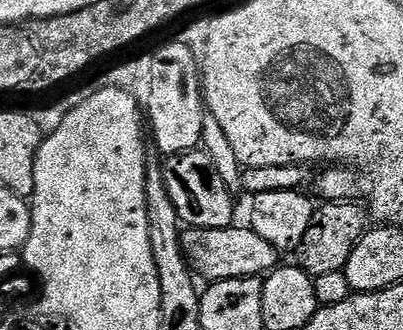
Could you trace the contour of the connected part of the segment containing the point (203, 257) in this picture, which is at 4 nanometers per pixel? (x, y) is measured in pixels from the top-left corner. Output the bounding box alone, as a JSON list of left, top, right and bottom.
[182,224,281,282]

